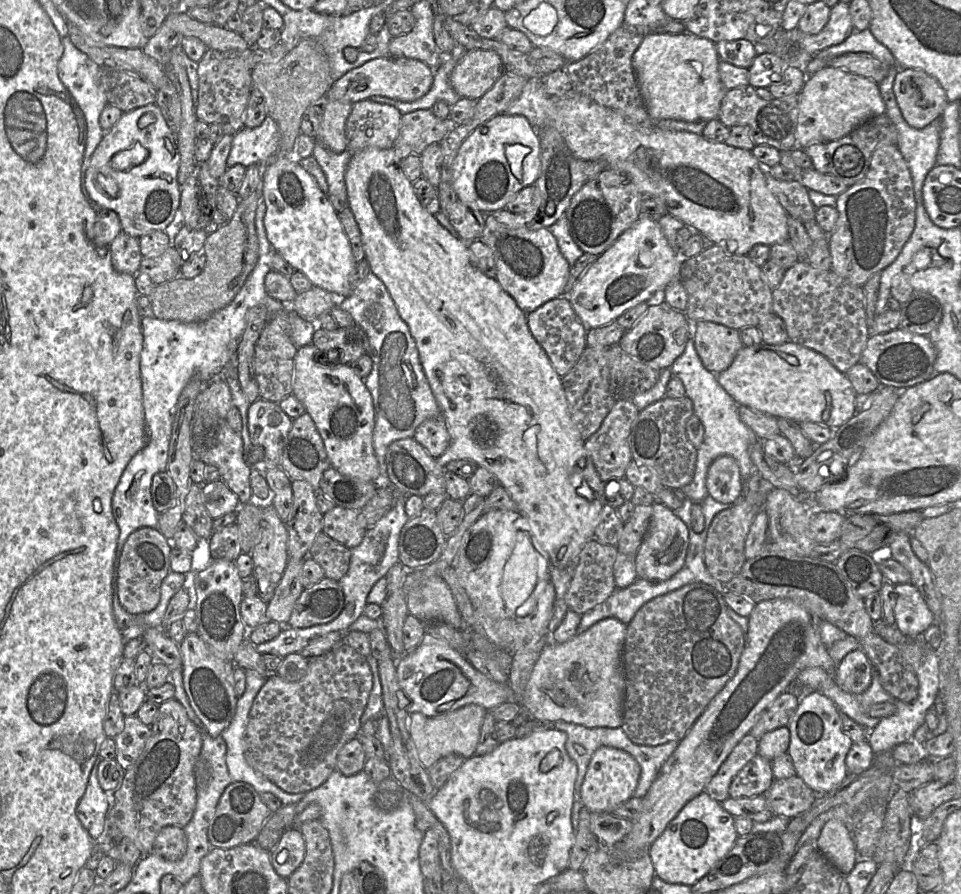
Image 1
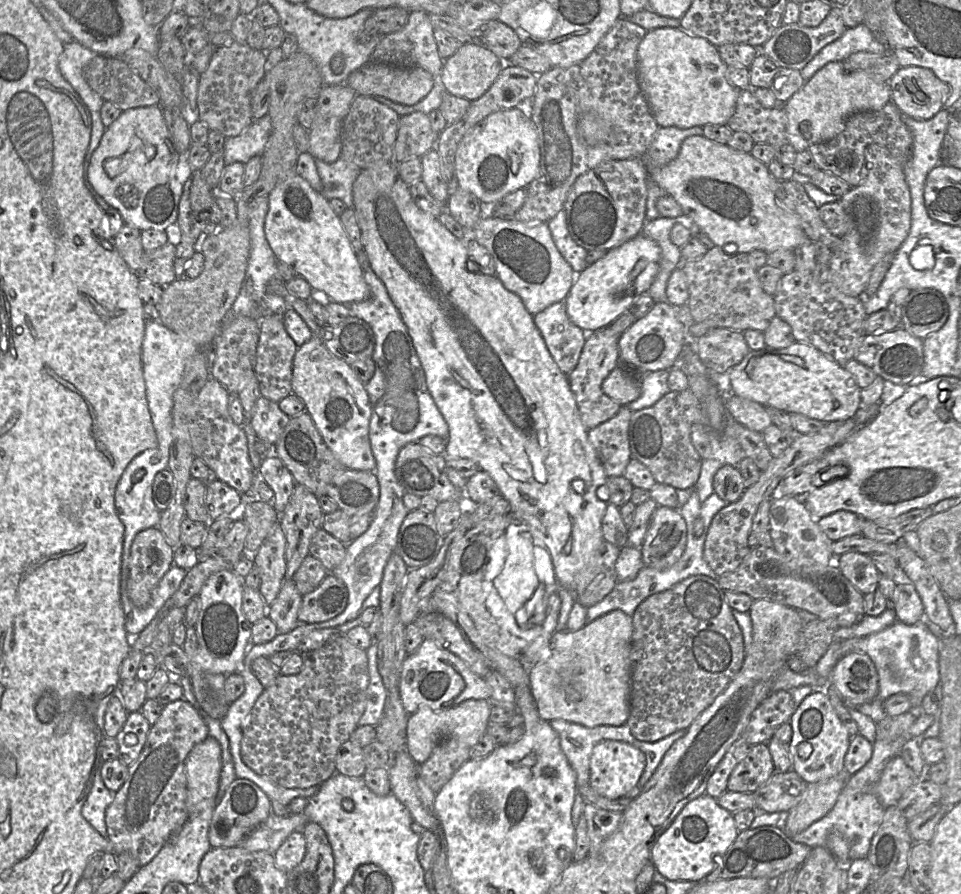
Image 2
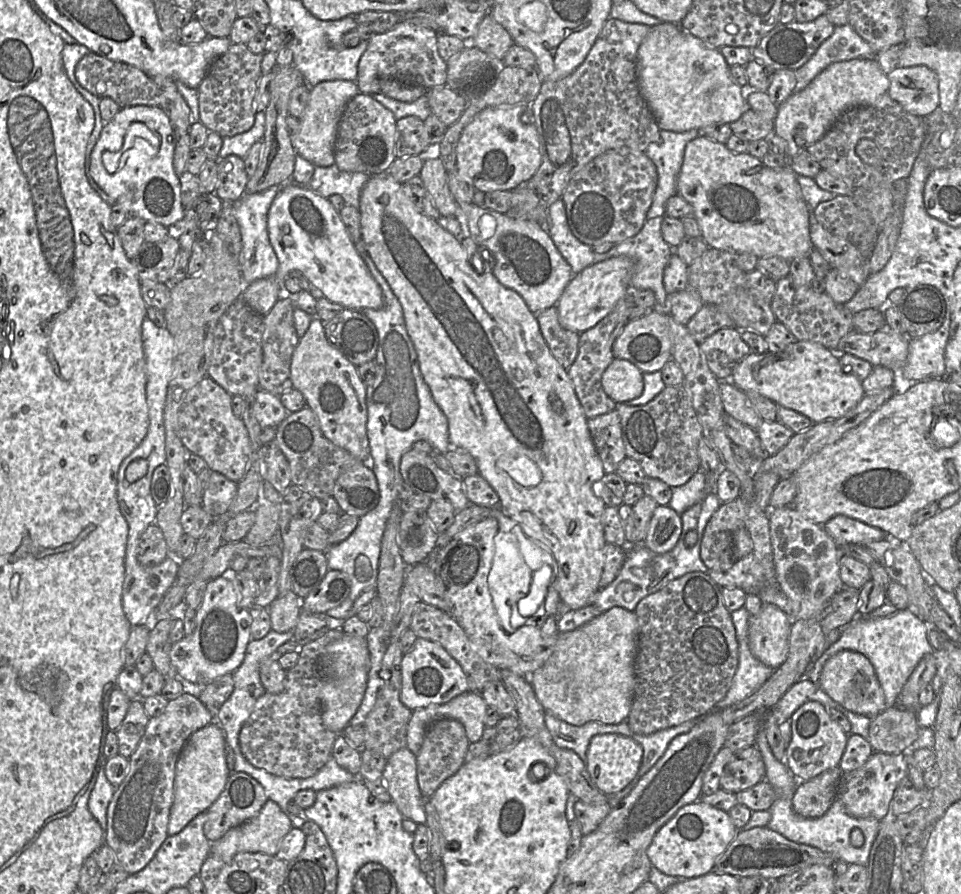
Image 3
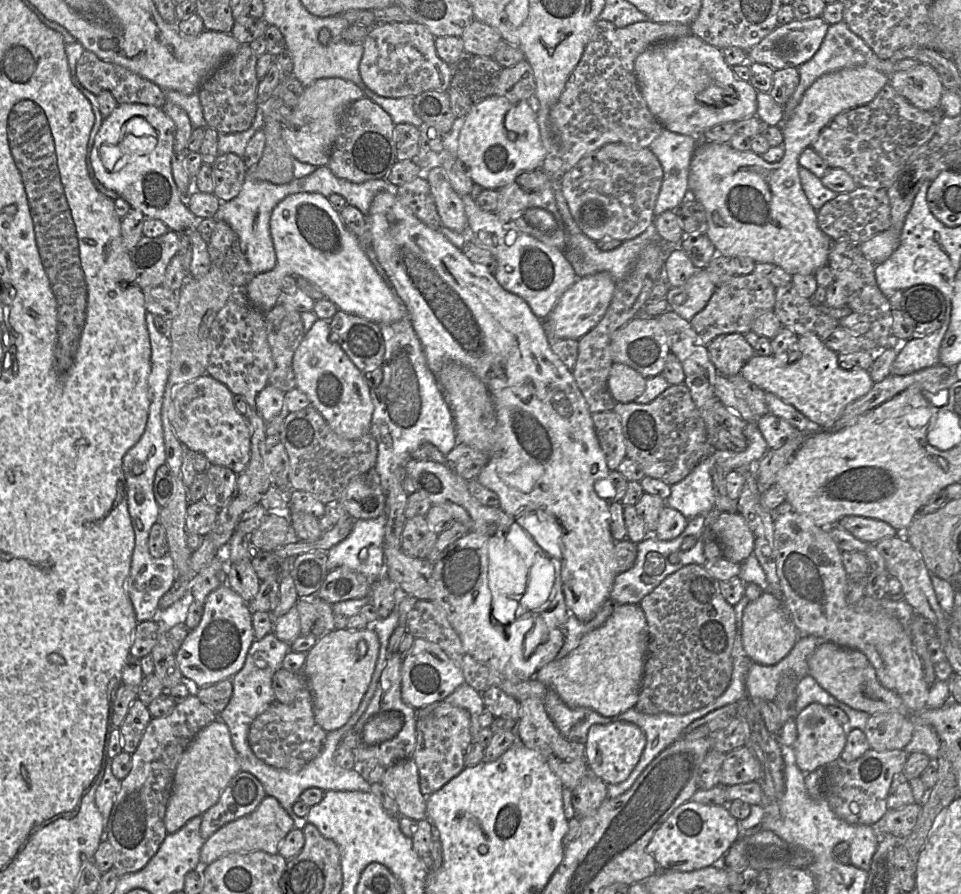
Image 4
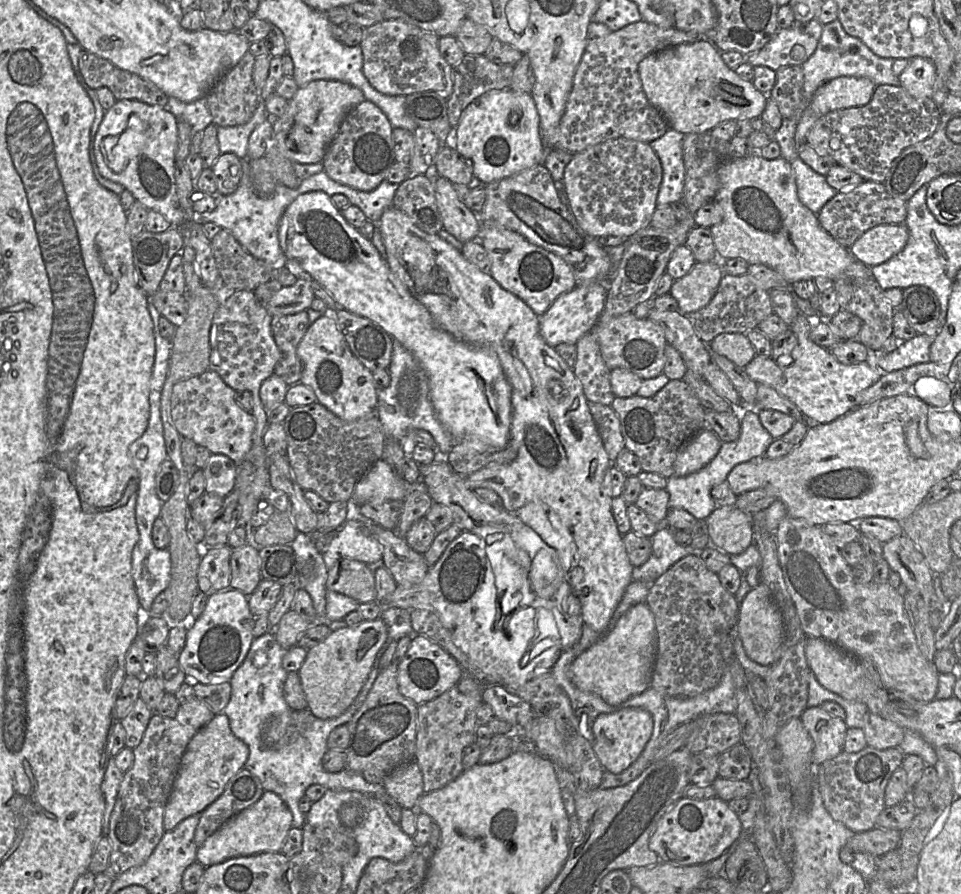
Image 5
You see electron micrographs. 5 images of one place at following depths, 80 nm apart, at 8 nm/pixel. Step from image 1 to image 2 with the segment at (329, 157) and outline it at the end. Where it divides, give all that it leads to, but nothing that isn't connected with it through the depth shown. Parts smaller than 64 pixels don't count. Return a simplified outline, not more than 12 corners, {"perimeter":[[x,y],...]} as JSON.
{"perimeter":[[341,157],[315,159],[327,200],[353,208],[352,187],[361,169]]}

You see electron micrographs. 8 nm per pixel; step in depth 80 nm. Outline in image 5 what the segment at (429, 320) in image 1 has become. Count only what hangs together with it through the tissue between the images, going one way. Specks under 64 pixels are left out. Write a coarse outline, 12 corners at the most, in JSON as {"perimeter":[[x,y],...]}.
{"perimeter":[[388,208],[389,268],[511,385],[517,457],[463,476],[604,632],[634,566],[581,382],[539,316]]}

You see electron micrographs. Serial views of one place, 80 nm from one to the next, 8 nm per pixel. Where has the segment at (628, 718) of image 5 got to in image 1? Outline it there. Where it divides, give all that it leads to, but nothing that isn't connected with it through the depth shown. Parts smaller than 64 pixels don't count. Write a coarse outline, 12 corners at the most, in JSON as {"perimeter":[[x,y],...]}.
{"perimeter":[[609,746],[592,755],[580,800],[612,811],[633,796],[641,767]]}

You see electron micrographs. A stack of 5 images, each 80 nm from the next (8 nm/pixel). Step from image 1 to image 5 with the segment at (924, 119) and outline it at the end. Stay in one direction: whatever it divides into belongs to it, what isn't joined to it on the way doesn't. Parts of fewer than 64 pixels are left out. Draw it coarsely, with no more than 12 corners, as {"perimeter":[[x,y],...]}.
{"perimeter":[[911,58],[898,77],[917,99],[933,97],[935,65]]}

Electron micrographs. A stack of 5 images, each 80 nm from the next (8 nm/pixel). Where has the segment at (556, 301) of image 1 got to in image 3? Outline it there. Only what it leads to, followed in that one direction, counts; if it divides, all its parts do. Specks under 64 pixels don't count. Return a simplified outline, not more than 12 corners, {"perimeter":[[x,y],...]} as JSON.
{"perimeter":[[556,305],[536,314],[552,355],[567,370],[580,333],[560,325]]}

